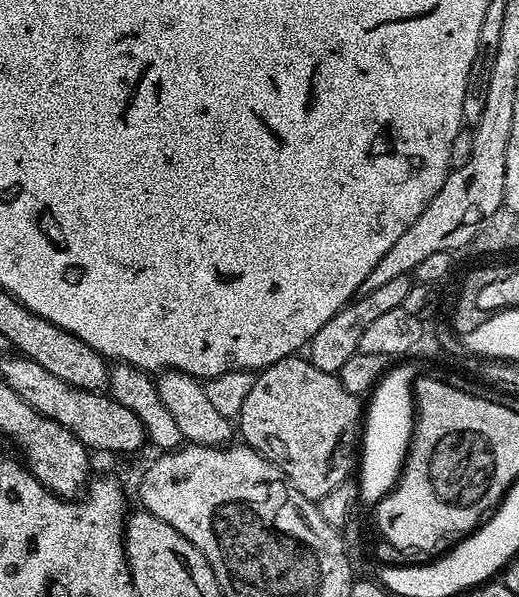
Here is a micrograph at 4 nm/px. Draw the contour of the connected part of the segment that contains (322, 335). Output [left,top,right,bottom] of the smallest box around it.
[305,275,412,375]

